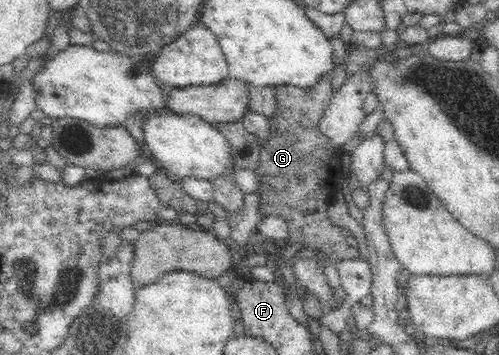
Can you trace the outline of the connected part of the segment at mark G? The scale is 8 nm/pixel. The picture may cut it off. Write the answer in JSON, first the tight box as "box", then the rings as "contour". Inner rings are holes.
{"box":[254,79,359,267],"contour":[[[326,79],[326,95],[320,90],[304,90],[288,84],[273,85],[275,89],[276,109],[268,119],[268,139],[261,143],[261,157],[256,171],[260,187],[254,191],[258,203],[257,223],[268,215],[281,217],[289,225],[289,240],[302,244],[307,250],[316,249],[322,259],[335,267],[343,260],[359,256],[359,249],[354,235],[347,229],[332,224],[328,219],[330,205],[336,200],[334,189],[336,177],[342,174],[340,163],[334,163],[334,171],[329,171],[331,157],[338,157],[338,147],[331,139],[320,132],[319,125],[323,111],[330,103],[332,88]]]}

